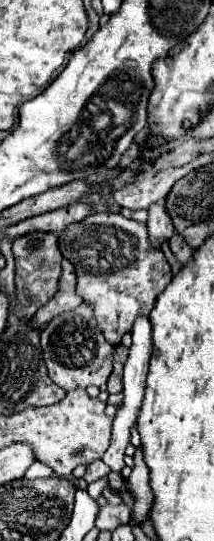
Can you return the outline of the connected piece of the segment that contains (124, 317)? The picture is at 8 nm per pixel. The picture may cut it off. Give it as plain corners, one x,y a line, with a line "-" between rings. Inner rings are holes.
93,213
93,215
89,215
87,219
83,219
81,223
73,223
71,227
67,227
67,229
61,233
61,237
59,237
59,249
61,249
63,257
65,257
65,259
71,259
71,263
75,265
75,269
77,269
77,279
79,279
79,285
77,285
77,293
81,295
81,299
83,299
83,301
87,301
87,303
93,307
95,319
97,319
97,323
99,323
99,329
103,331
105,339
107,339
111,345
119,345
119,343
121,343
121,337
123,337
125,333
129,333
129,331
131,331
135,317
139,317
139,315
149,315
149,313
151,313
151,309
153,309
153,305
155,305
155,299
157,299
157,295
159,295
159,293
161,293
161,291
167,287
167,283
173,279
173,275
171,275
171,267
169,267
167,259
163,257
163,251
159,251
159,249
153,249
153,247
149,245
147,227
145,227
143,223
137,223
137,221
125,219
123,215
115,215
115,213
-
99,227
109,227
109,229
115,229
117,233
125,233
127,237
131,237
131,239
129,239
131,247
129,247
129,249
125,249
125,239
127,239
127,237
123,235
123,241
121,241
121,251
109,251
109,245
103,245
103,243
99,243
99,237
97,237
97,235
101,235
101,233
99,233

